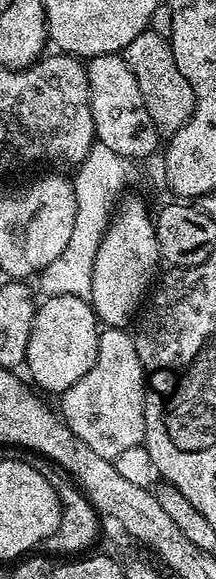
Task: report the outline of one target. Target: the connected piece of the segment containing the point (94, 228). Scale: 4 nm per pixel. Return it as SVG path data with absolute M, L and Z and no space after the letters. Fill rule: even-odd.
M113 158L105 162L105 166L97 166L97 162L89 162L89 166L76 167L77 178L72 179L75 188L75 228L71 232L71 241L63 253L47 264L41 273L36 275L36 289L42 290L45 298L51 296L79 296L88 299L91 292L91 272L95 268L95 252L99 252L99 244L103 240L105 230L109 227L109 221L105 219L105 206L115 206L110 201L110 194L113 194L113 174L121 174L121 168ZM101 190L101 194L97 194Z

